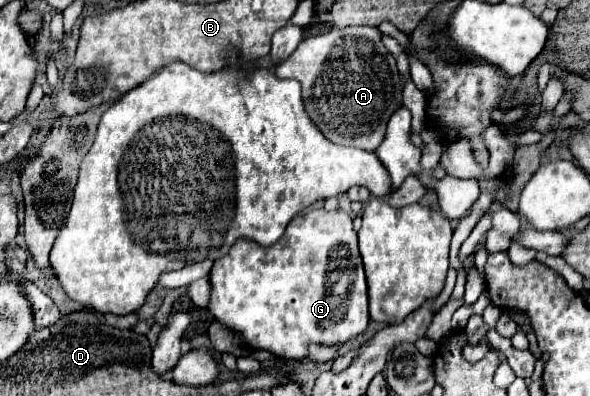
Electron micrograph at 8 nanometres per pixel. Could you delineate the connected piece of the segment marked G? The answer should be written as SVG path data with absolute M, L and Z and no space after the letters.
M312 209L306 215L296 215L280 241L268 247L250 239L238 239L224 257L214 261L208 279L212 285L208 311L216 321L238 333L248 347L270 351L280 359L306 359L310 343L326 347L342 345L362 335L370 323L368 289L358 239L352 229L352 217L344 211Z

